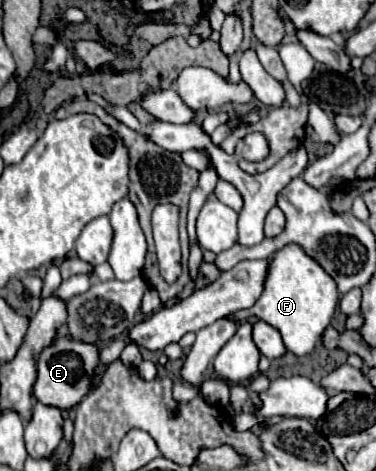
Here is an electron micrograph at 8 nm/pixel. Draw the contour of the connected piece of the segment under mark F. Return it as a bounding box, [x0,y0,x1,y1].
[228,244,340,356]

